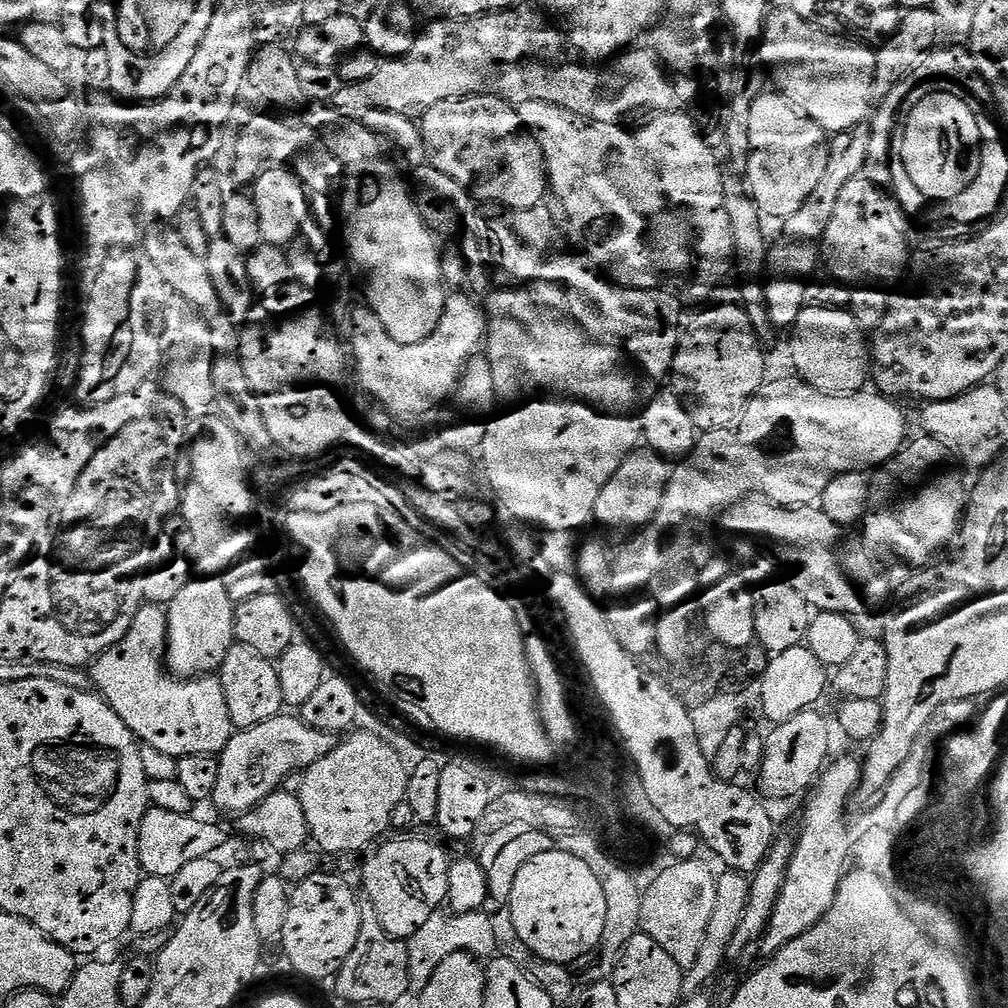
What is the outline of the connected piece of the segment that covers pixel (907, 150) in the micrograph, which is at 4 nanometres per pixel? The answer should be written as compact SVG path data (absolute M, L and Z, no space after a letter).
M952 90L932 92L911 105L902 124L904 168L910 170L914 186L929 201L943 202L965 192L978 178L982 163L981 117Z

